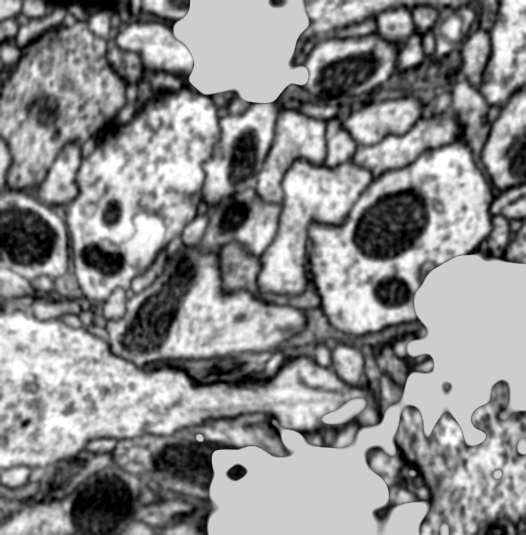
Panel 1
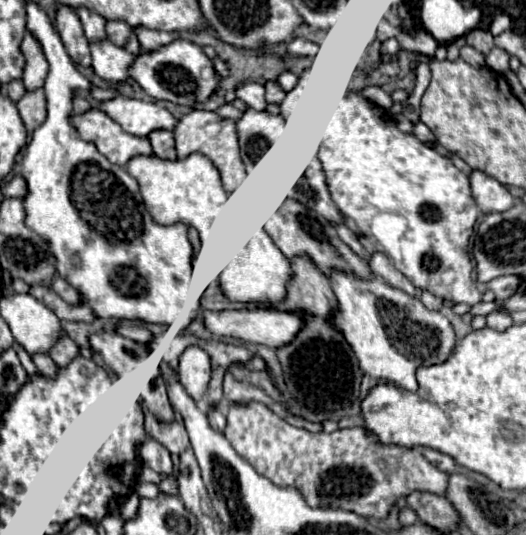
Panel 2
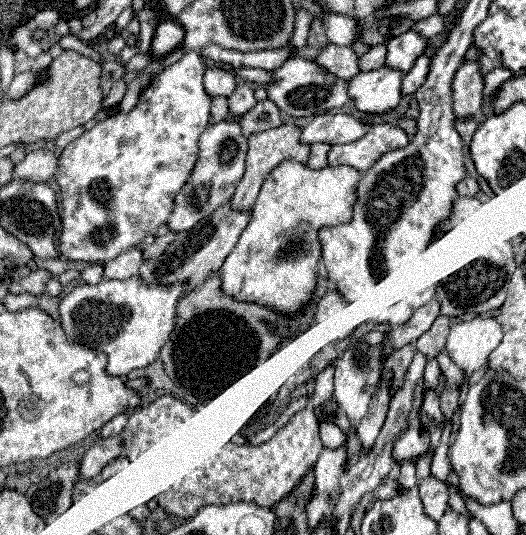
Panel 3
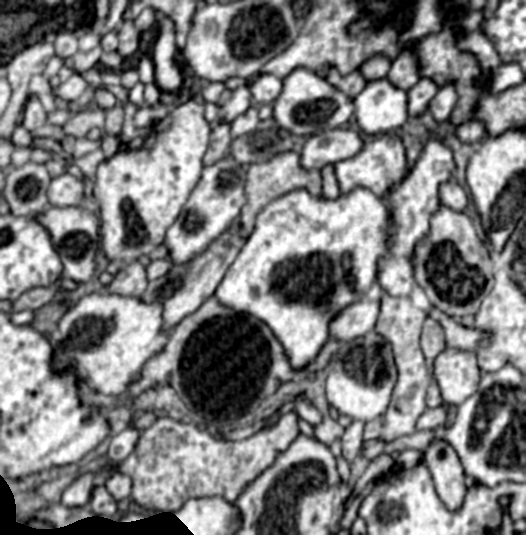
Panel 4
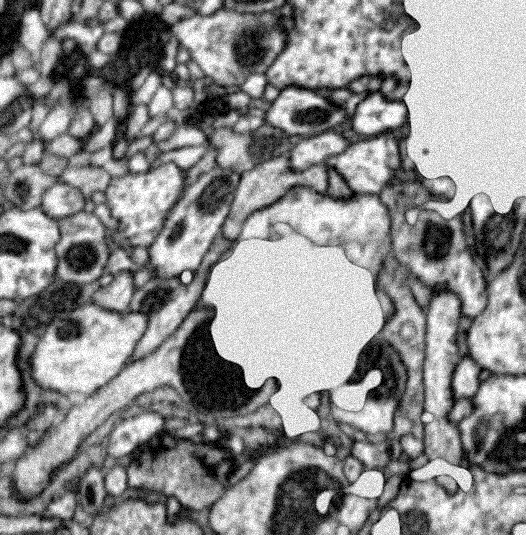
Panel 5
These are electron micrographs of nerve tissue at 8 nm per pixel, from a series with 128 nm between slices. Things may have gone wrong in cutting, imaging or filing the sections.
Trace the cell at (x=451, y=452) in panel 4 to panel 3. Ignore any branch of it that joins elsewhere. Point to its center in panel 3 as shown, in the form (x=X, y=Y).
(x=454, y=530)

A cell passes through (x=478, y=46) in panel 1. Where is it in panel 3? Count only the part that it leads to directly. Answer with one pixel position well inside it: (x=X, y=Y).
(x=468, y=86)

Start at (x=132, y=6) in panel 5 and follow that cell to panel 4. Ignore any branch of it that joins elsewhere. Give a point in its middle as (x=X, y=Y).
(x=181, y=7)

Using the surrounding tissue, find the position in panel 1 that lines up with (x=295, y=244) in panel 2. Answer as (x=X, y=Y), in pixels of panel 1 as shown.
(x=236, y=251)

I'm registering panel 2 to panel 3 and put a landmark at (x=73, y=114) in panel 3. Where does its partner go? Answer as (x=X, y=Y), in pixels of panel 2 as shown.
(x=460, y=142)

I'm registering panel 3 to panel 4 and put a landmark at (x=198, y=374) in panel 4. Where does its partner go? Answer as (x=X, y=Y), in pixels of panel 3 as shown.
(x=187, y=362)

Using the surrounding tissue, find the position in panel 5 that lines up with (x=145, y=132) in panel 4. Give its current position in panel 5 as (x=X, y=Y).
(x=148, y=132)

